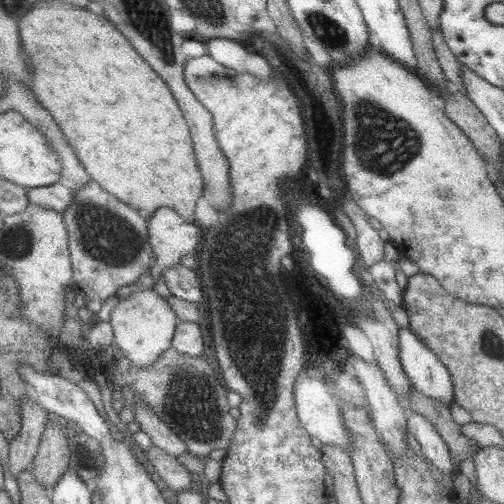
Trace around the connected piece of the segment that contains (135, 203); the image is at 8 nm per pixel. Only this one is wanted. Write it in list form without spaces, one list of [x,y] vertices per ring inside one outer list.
[[[38,1],[32,5],[32,10],[29,10],[19,18],[18,28],[21,38],[21,48],[23,49],[23,54],[25,54],[27,64],[34,64],[34,66],[28,66],[29,86],[32,88],[40,104],[58,122],[64,139],[76,151],[78,161],[84,167],[90,179],[121,202],[143,213],[147,218],[151,217],[158,208],[168,207],[172,208],[189,223],[196,222],[198,198],[202,196],[205,186],[204,178],[200,170],[198,170],[198,164],[196,164],[196,156],[194,156],[194,148],[192,148],[188,124],[186,124],[183,112],[178,108],[179,104],[176,102],[172,92],[170,92],[170,88],[166,88],[166,82],[142,60],[142,56],[130,46],[130,42],[116,30],[116,26],[106,16],[96,16],[96,14],[84,10],[84,7],[81,6],[74,6],[74,4],[68,3],[60,4],[60,1]]]

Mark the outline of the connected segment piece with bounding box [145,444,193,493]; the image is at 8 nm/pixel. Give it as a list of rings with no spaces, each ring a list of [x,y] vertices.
[[[154,444],[148,447],[145,454],[154,466],[154,470],[170,488],[178,493],[193,490],[191,472],[178,462],[175,456],[168,454]]]

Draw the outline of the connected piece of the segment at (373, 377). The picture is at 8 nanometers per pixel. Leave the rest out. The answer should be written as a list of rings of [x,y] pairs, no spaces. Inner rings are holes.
[[[351,353],[349,359],[350,362],[352,362],[352,366],[355,368],[355,377],[365,390],[367,408],[374,428],[379,432],[380,438],[384,439],[391,448],[393,452],[392,457],[399,457],[408,446],[408,439],[405,433],[408,422],[407,410],[403,407],[394,387],[388,384],[384,373],[380,370],[375,360],[364,360],[364,358],[357,357]]]

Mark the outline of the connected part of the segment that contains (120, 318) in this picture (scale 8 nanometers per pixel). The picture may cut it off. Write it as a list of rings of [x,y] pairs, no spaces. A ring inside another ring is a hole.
[[[152,290],[137,291],[118,303],[111,313],[110,324],[115,344],[140,368],[152,366],[171,347],[176,325],[180,322],[167,300]]]

